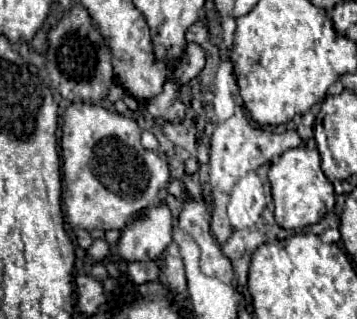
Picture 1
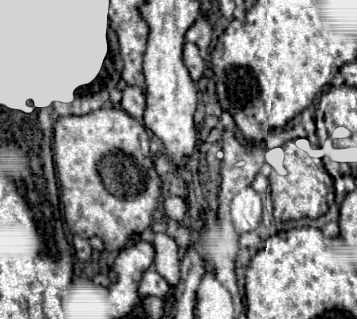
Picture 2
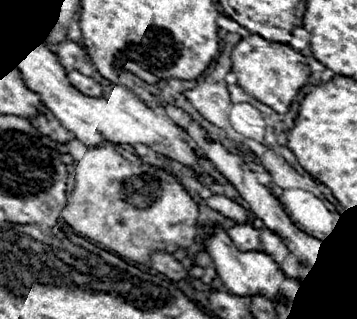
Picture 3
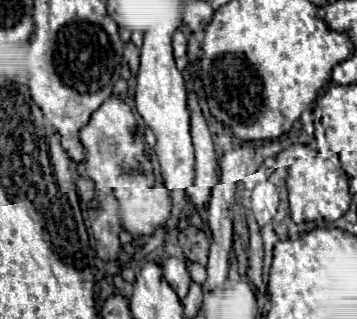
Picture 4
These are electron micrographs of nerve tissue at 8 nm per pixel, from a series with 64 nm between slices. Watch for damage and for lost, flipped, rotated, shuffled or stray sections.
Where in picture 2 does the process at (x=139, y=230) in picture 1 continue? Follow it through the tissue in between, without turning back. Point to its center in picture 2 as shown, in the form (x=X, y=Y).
(x=122, y=298)

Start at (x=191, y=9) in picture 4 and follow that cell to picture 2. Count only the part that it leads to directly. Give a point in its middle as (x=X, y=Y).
(x=201, y=34)

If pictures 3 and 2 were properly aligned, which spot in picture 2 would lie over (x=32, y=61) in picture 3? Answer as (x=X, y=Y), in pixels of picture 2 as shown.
(x=172, y=3)

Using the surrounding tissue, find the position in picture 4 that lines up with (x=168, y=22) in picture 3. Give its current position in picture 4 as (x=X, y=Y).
(x=267, y=77)

